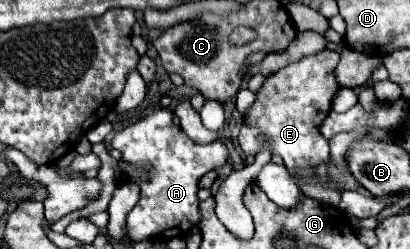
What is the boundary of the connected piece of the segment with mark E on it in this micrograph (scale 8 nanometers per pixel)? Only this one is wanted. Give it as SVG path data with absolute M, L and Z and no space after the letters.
M321 50L319 54L305 56L295 64L265 78L263 88L257 92L255 104L247 110L239 132L239 148L245 156L257 154L261 148L275 150L289 170L315 166L329 160L329 142L321 136L319 126L331 110L333 96L339 90L335 68L339 52Z

